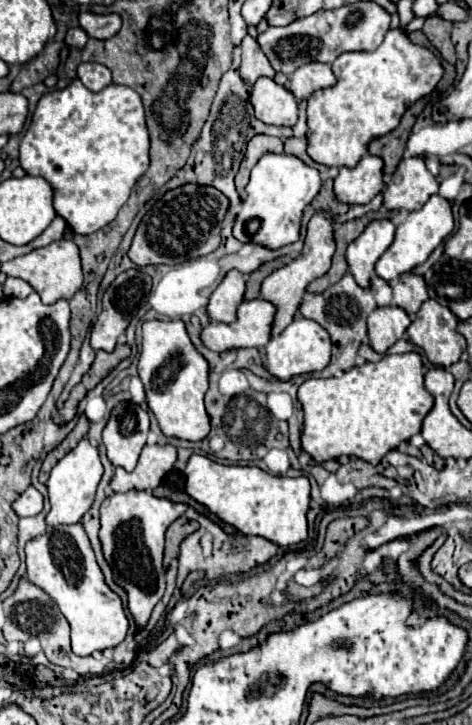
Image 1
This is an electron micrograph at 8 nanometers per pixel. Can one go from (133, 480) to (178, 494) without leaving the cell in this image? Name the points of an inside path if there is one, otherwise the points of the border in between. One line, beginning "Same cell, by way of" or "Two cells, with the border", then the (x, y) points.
Two cells, with the border (153, 491), (162, 483), (162, 480), (173, 469), (176, 468)

